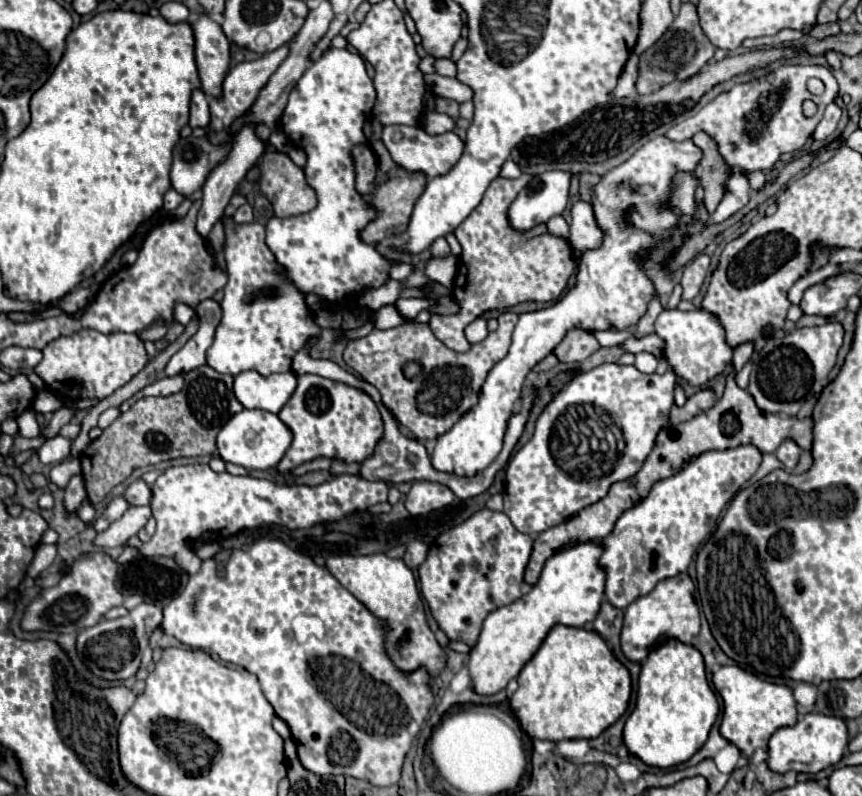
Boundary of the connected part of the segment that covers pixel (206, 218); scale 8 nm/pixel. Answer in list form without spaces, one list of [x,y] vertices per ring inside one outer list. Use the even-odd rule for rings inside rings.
[[[245,128],[245,132],[241,132],[241,136],[237,136],[237,144],[233,144],[233,152],[229,154],[229,160],[225,160],[225,164],[219,164],[211,174],[209,180],[203,186],[203,200],[201,200],[201,210],[199,210],[199,218],[197,218],[197,232],[207,238],[213,224],[223,216],[225,206],[229,204],[237,184],[245,178],[245,174],[251,170],[251,166],[257,162],[257,158],[265,152],[265,150],[275,150],[273,146],[265,148],[263,142],[255,136],[253,128]]]

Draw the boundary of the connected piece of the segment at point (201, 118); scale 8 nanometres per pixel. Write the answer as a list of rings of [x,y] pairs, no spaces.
[[[195,90],[193,98],[191,98],[191,120],[189,120],[189,126],[191,128],[207,128],[209,122],[211,122],[209,98],[205,96],[203,90]]]

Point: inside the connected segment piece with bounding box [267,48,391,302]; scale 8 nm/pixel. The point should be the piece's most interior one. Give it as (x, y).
(321, 251)

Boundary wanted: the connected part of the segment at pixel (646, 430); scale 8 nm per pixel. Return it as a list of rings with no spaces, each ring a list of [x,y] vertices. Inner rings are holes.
[[[601,364],[573,376],[535,420],[533,438],[507,464],[507,490],[503,500],[505,514],[513,526],[523,534],[535,536],[601,500],[611,484],[635,476],[649,456],[659,430],[669,422],[675,382],[673,372],[643,374],[635,366],[623,364]]]

